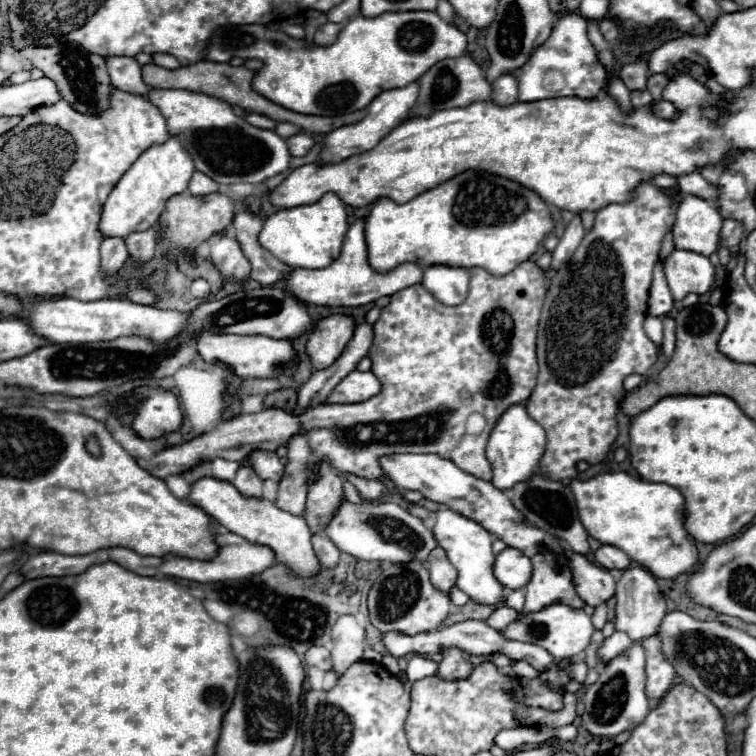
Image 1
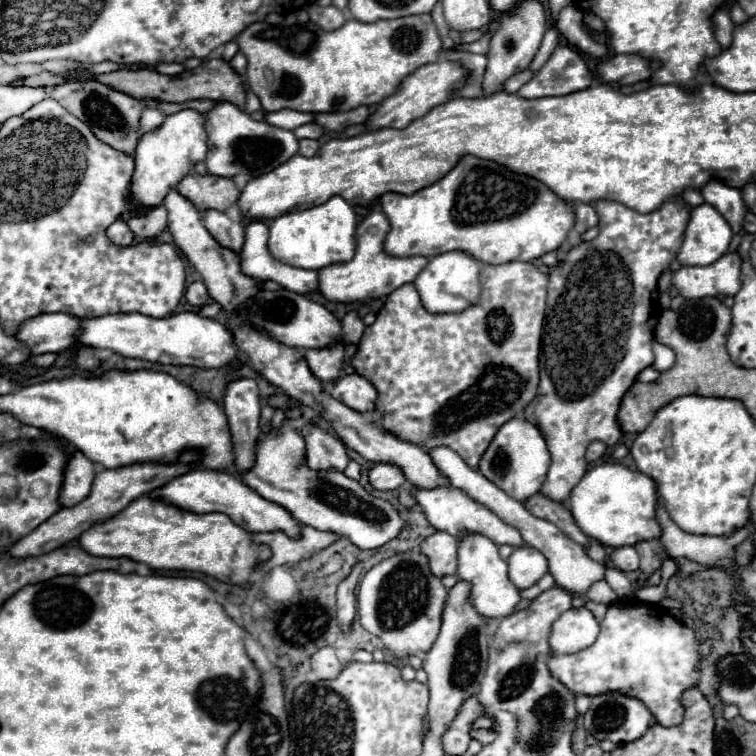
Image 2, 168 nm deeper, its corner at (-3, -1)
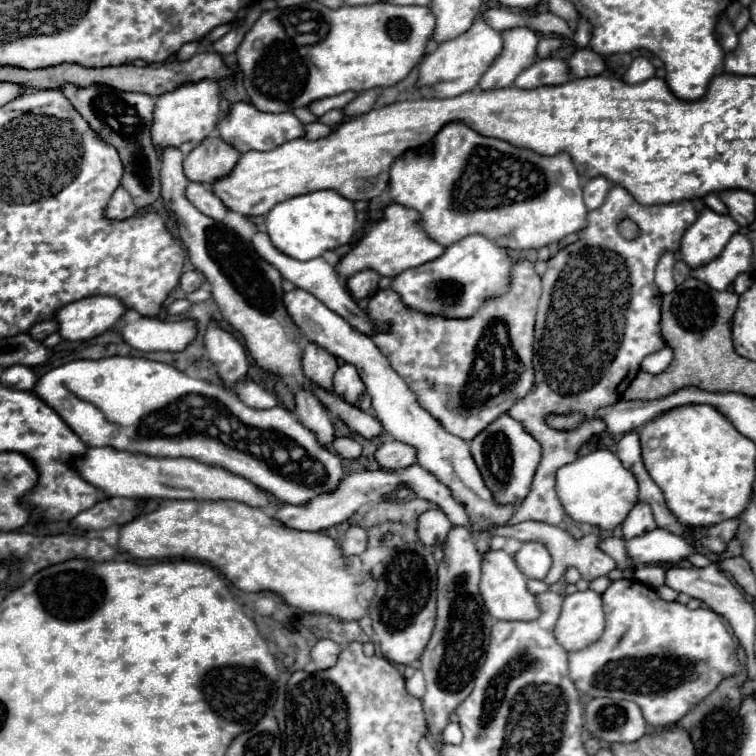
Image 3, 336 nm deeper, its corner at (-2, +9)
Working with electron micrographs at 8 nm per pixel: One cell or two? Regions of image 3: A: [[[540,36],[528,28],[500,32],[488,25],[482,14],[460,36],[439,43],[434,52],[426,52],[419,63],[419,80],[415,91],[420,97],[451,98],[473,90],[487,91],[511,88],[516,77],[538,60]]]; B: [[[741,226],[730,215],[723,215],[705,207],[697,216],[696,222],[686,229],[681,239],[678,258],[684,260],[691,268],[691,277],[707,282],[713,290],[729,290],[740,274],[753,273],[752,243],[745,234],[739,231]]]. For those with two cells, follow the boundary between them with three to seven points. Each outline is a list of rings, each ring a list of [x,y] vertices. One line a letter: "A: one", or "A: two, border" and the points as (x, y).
A: two, border (501, 32), (501, 52), (479, 78), (478, 87)
B: two, border (737, 231), (728, 240), (719, 255), (707, 263), (691, 269)

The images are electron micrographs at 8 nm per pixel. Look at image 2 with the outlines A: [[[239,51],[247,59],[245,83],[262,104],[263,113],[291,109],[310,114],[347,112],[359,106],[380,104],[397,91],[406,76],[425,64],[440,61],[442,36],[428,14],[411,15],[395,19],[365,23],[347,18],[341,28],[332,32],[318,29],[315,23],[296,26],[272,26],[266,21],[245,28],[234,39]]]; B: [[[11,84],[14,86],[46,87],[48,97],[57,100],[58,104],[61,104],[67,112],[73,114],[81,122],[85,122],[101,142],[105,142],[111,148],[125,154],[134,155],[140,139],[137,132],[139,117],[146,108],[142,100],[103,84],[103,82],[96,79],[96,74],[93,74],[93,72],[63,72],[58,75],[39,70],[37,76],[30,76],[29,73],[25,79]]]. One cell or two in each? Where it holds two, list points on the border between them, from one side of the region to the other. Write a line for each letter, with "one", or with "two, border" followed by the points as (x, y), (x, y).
A: one
B: two, border (60, 75), (63, 80), (61, 83), (46, 87)

